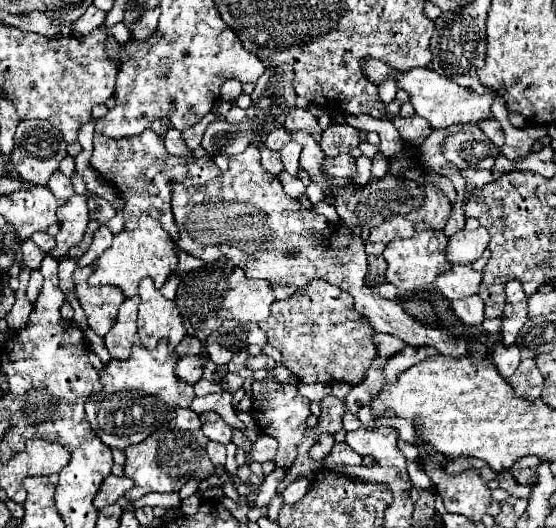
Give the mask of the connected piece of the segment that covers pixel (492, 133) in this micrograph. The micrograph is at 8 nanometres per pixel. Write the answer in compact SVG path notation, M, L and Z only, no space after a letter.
M488 119L484 123L480 123L480 129L486 133L486 137L496 145L502 147L504 145L504 131L500 127L500 123L496 119Z

